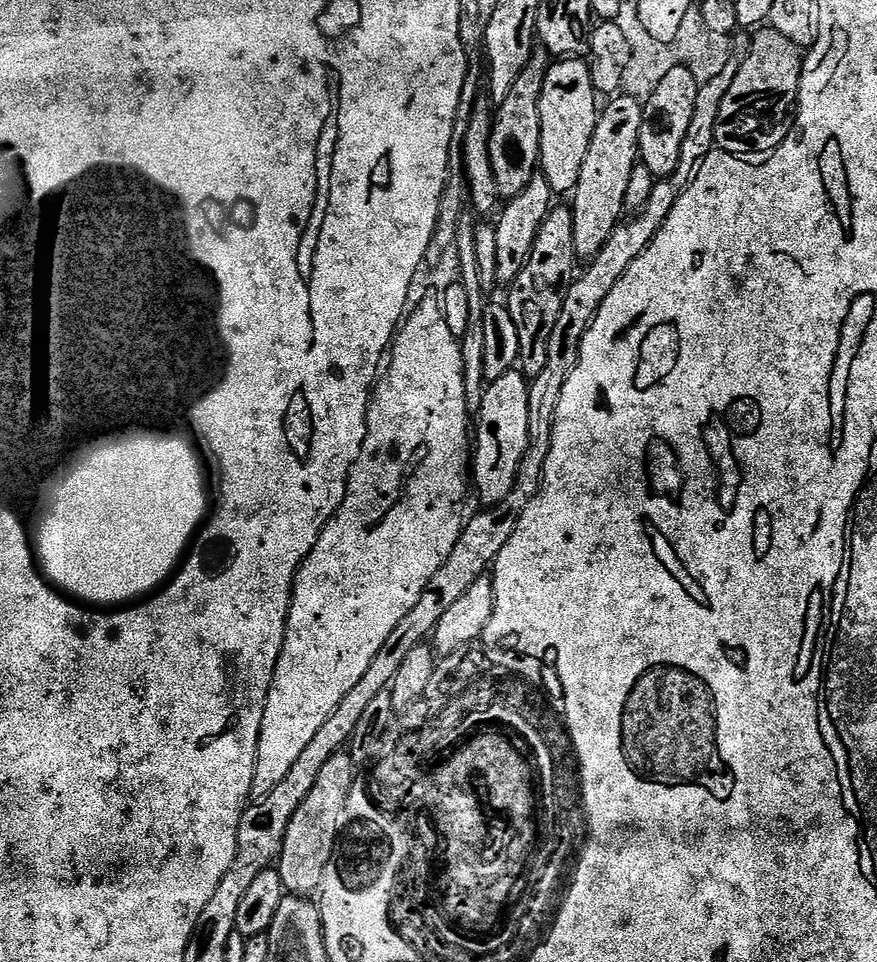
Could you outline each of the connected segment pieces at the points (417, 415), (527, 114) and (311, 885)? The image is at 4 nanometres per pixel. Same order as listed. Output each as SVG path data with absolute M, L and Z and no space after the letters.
M439 314L420 315L409 315L401 323L390 345L386 367L375 385L368 405L366 438L362 442L360 456L348 475L348 492L342 498L342 506L338 506L338 510L332 516L332 521L322 530L314 550L310 550L310 554L296 571L296 581L292 583L292 603L288 605L284 645L280 651L278 666L274 670L272 689L266 698L266 710L262 714L262 730L258 738L258 754L252 783L253 801L266 799L270 790L274 790L274 786L278 786L278 782L282 782L282 778L290 774L290 766L298 762L302 750L306 750L314 734L318 734L318 729L325 724L326 718L330 718L330 714L338 710L342 698L346 698L346 694L350 694L350 690L354 690L355 684L362 679L362 674L370 670L370 662L374 662L374 654L382 650L386 638L390 638L390 633L394 631L394 626L398 626L398 622L402 622L402 618L406 618L406 614L410 614L410 610L418 606L418 598L422 598L430 578L434 578L442 562L450 558L450 550L454 550L460 537L462 527L460 503L464 500L464 479L466 482L470 476L470 426L468 430L468 388L464 385L464 356L460 353L461 341L452 336L450 329L446 327L446 318L442 318Z
M539 54L533 55L525 69L518 75L517 81L510 88L506 100L495 109L490 134L490 166L494 166L496 194L501 201L507 202L522 194L530 186L533 176L537 175L540 162L540 95L544 85L544 75L548 73L549 61L544 61Z
M344 750L336 752L334 758L330 758L330 762L322 766L318 773L318 782L314 782L310 794L306 794L306 802L302 802L298 810L294 810L294 818L290 818L278 861L285 893L308 898L319 889L326 866L333 863L334 853L342 836L340 823L344 816L346 820L353 783L354 765L351 755Z

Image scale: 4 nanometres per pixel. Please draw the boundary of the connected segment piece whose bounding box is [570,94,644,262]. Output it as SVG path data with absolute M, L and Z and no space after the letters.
M620 94L608 105L603 105L596 118L596 129L590 138L590 150L586 150L586 162L582 162L582 174L578 174L575 192L570 196L574 218L574 246L577 257L584 262L606 246L610 234L621 223L626 209L626 186L630 186L630 174L640 155L640 131L644 105L631 94Z

